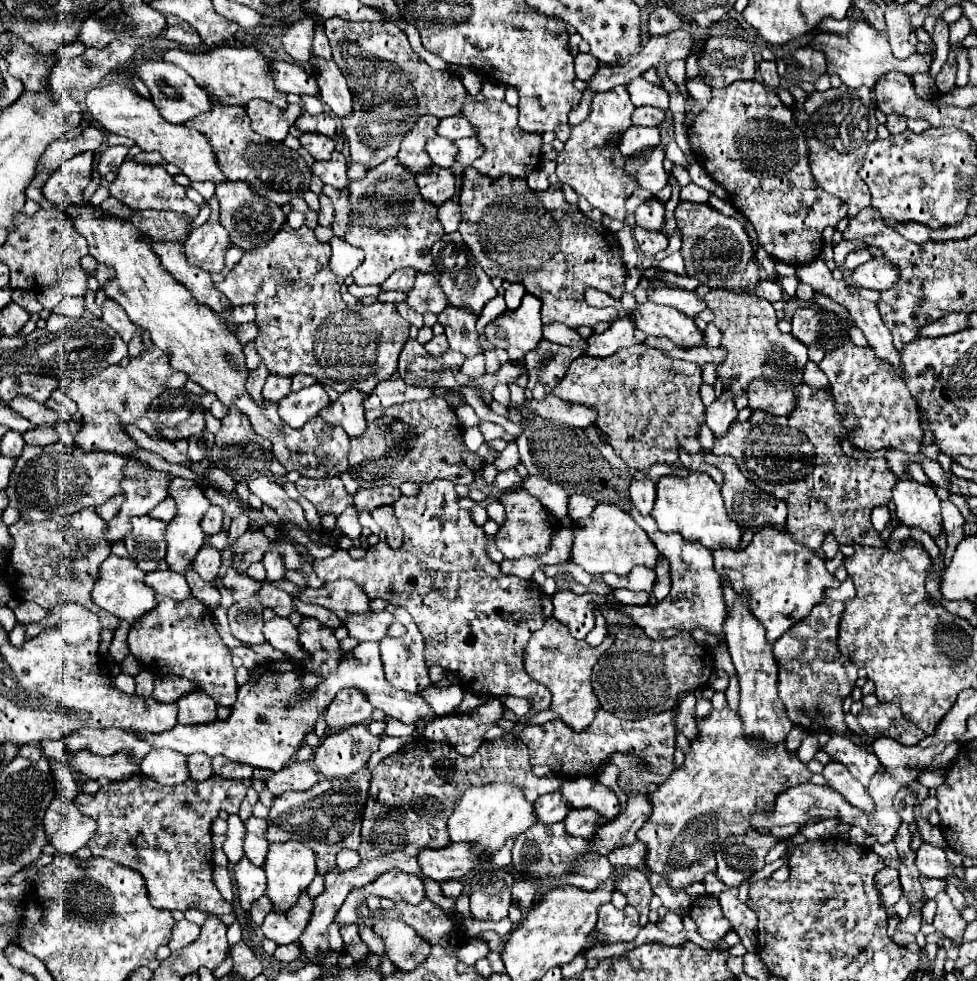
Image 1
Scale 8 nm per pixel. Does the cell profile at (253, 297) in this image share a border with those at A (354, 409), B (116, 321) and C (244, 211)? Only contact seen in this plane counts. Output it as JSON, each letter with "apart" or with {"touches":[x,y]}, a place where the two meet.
{"A":{"touches":[356,388]},"B":"apart","C":{"touches":[268,239]}}

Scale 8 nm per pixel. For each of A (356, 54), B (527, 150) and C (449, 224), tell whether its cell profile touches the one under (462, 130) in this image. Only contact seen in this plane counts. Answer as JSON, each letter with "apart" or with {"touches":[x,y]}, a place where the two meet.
{"A":{"touches":[450,115]},"B":{"touches":[470,123]},"C":"apart"}

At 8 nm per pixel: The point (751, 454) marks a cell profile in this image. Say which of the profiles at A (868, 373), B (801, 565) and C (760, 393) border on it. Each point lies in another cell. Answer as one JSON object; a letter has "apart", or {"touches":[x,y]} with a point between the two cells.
{"A":{"touches":[834,405]},"B":{"touches":[799,542]},"C":{"touches":[777,414]}}

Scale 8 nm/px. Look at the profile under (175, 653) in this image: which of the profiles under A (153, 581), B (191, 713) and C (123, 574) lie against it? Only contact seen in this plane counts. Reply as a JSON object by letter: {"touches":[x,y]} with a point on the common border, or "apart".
{"A":{"touches":[174,598]},"B":{"touches":[209,696]},"C":{"touches":[148,611]}}

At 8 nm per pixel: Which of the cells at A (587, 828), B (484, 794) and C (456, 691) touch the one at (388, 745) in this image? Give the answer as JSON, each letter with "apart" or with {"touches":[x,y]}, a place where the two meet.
{"A":"apart","B":"apart","C":"apart"}

